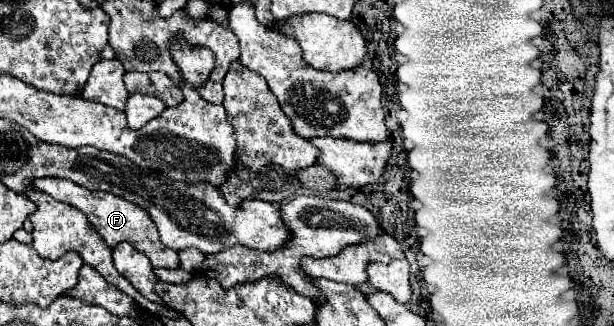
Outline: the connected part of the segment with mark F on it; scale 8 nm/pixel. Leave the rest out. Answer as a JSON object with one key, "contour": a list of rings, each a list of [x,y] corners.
{"contour":[[[36,178],[36,180],[32,180],[32,188],[46,192],[60,202],[66,202],[66,204],[82,210],[86,214],[90,226],[104,238],[104,242],[110,248],[118,246],[120,242],[130,242],[138,252],[142,252],[150,258],[154,268],[178,268],[176,250],[168,250],[160,242],[156,224],[152,222],[152,218],[140,206],[136,206],[136,204],[132,204],[132,202],[120,198],[120,196],[114,196],[110,192],[90,192],[90,190],[78,186],[70,180],[62,180],[62,178]]]}

